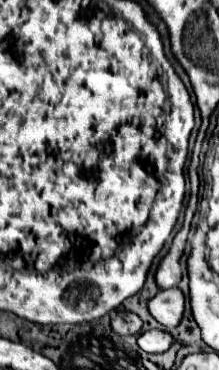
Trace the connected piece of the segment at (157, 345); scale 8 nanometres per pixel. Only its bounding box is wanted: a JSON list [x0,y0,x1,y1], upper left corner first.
[138,329,174,353]

